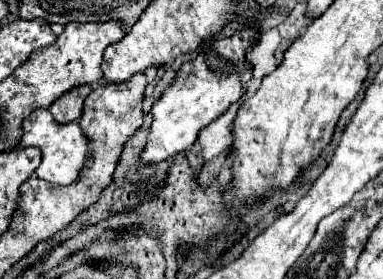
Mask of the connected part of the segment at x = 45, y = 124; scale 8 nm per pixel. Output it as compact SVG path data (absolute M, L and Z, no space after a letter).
M34 110L34 114L30 114L24 120L22 130L24 130L24 136L22 136L22 142L18 144L18 148L38 146L42 150L42 164L36 170L38 178L42 178L46 182L52 182L56 186L68 186L78 178L80 170L84 168L84 164L86 164L86 160L90 156L88 138L84 136L78 122L58 124L48 110Z

